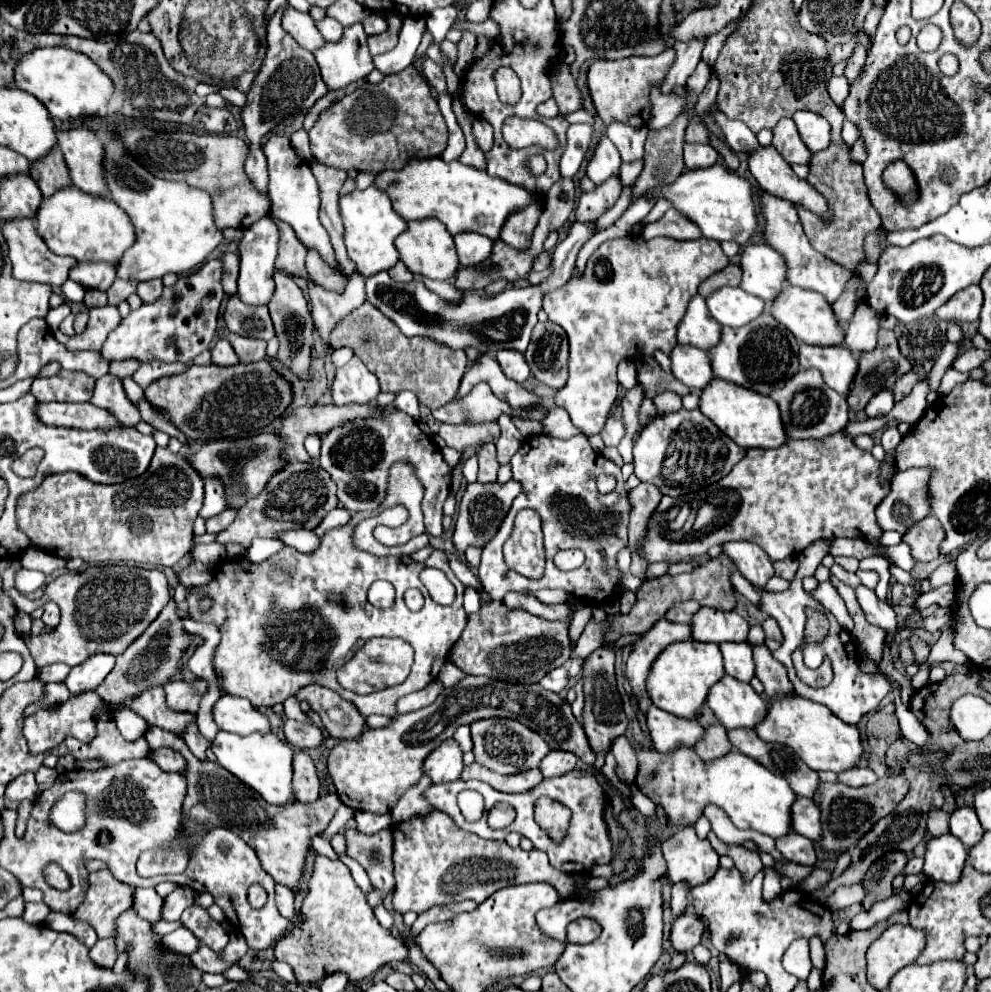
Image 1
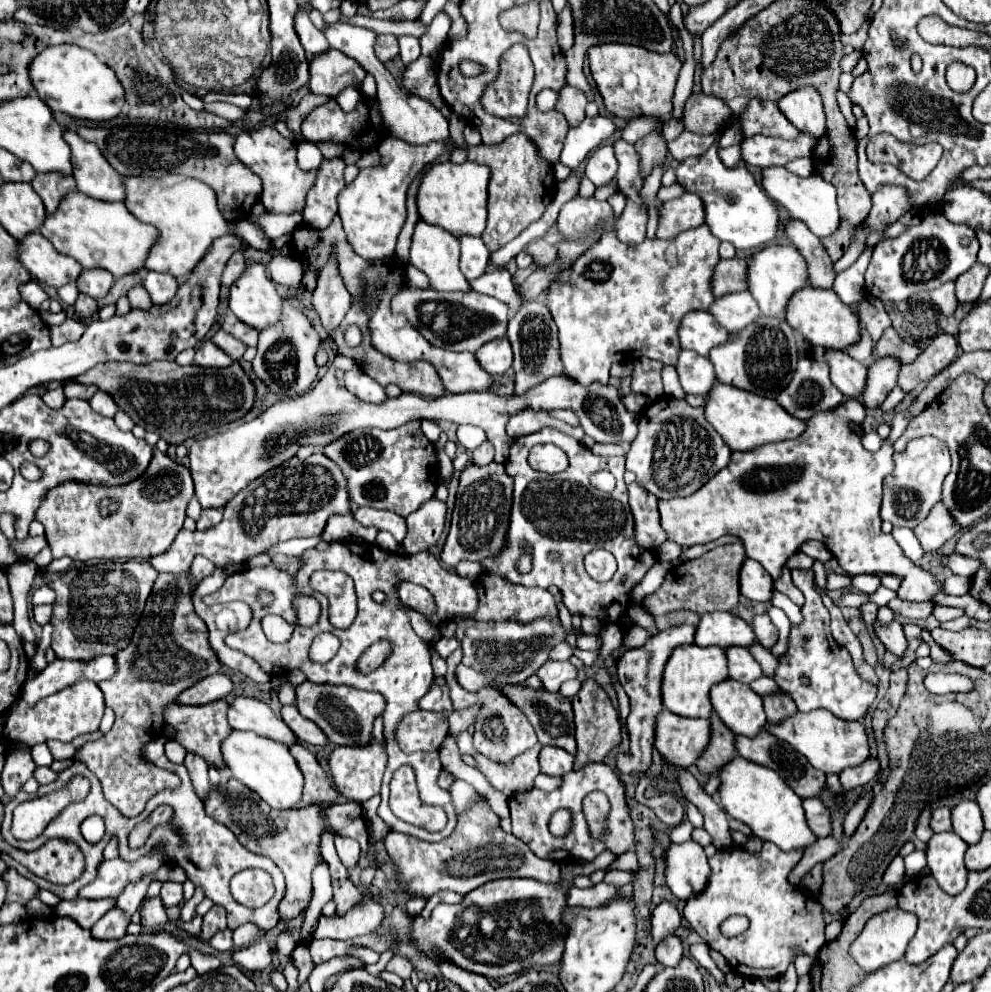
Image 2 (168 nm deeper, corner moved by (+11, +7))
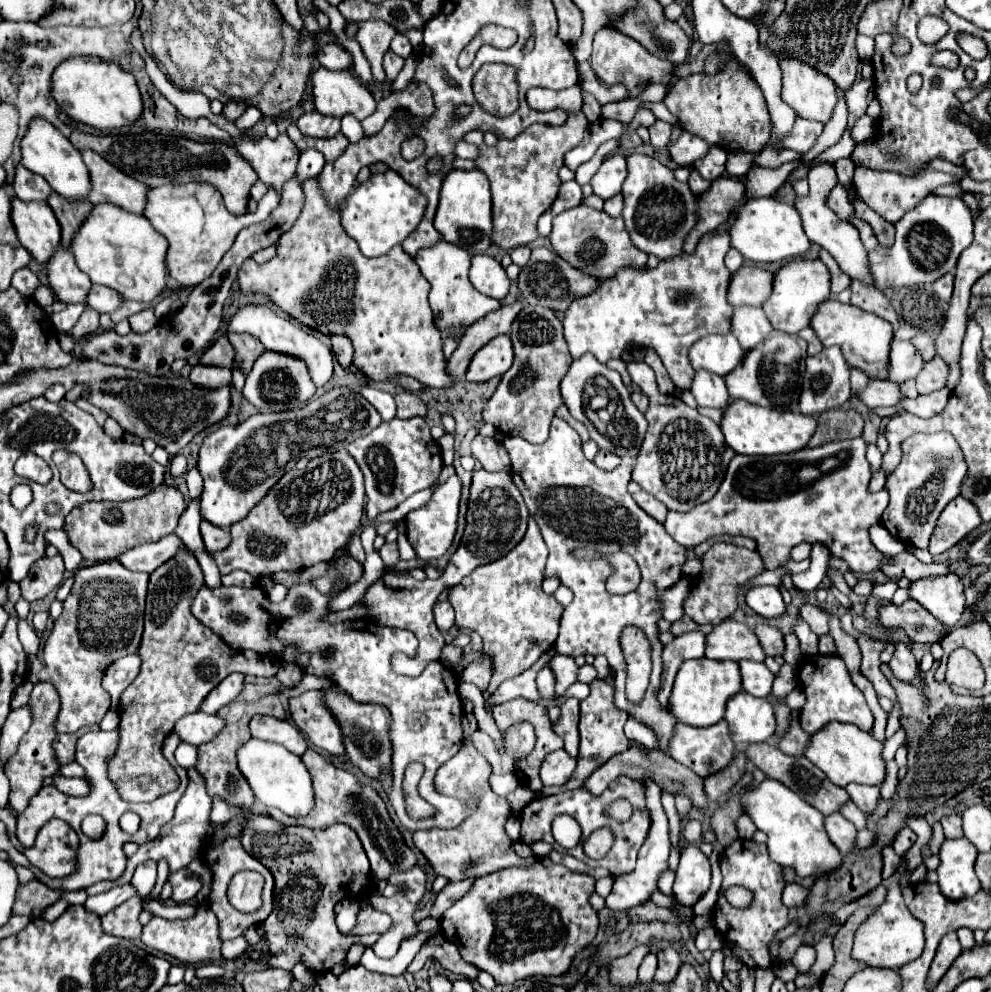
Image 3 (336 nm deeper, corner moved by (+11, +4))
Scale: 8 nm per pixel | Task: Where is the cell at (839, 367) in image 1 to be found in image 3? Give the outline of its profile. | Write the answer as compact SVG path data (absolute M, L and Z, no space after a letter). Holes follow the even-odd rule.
M871 378L867 386L855 394L855 398L869 408L895 406L897 402L903 400L903 396L899 394L899 384L893 384L889 380L879 380L879 378Z

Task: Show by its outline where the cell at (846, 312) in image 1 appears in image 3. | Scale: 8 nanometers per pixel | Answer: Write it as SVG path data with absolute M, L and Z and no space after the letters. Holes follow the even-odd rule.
M931 166L925 172L921 172L919 176L913 176L913 178L905 178L905 176L897 174L897 172L873 172L869 168L855 168L855 176L853 176L853 186L855 186L859 198L869 208L873 208L879 216L883 216L885 220L891 220L891 222L893 220L897 222L903 214L907 214L909 210L913 210L935 188L951 184L951 182L953 182L953 176L937 172Z

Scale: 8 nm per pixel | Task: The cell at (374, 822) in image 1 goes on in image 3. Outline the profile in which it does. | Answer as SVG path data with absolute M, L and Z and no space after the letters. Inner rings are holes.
M237 808L235 818L243 820L239 836L243 848L275 876L277 904L273 914L261 924L271 948L271 966L293 968L301 958L309 970L327 972L335 964L345 962L351 944L361 942L365 947L373 946L373 934L345 936L337 930L333 918L333 906L339 900L363 896L371 890L369 860L353 828L345 824L333 824L321 830L283 826L269 814L251 808Z

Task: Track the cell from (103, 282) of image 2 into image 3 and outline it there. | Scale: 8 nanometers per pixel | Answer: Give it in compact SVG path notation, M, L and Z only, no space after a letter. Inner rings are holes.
M93 284L89 294L87 294L87 304L91 308L95 308L97 312L105 312L111 314L113 310L117 310L121 306L121 298L115 298L115 290L109 286L97 286Z

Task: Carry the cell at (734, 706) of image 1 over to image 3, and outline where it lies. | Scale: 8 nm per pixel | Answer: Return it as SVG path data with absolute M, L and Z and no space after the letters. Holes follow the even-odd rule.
M737 692L729 698L725 720L735 746L743 748L753 742L765 742L775 734L775 712L765 698Z

